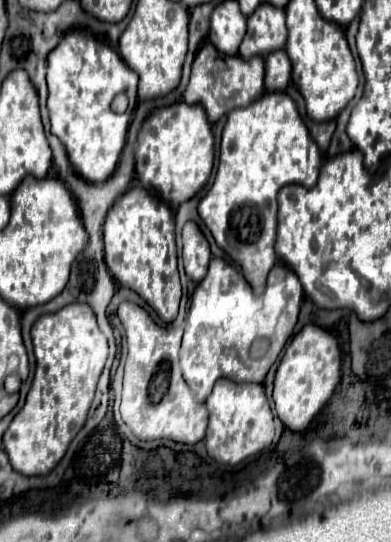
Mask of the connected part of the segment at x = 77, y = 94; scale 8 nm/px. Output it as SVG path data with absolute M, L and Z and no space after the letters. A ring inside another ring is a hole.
M75 30L67 32L55 52L51 52L47 64L47 86L51 134L55 134L65 144L69 162L83 180L95 184L105 182L119 164L131 114L137 104L135 72L131 72L131 68L123 64L121 56L107 44L97 42L91 34ZM119 92L125 92L129 96L129 108L121 116L113 114L109 108L111 100Z

